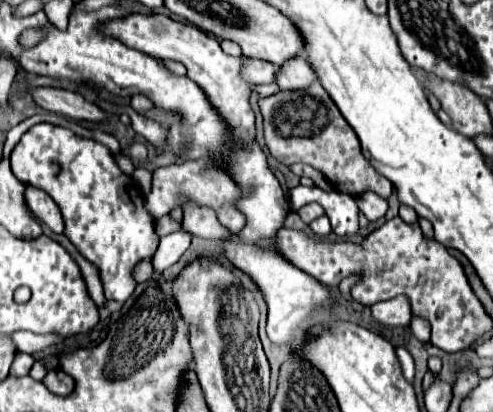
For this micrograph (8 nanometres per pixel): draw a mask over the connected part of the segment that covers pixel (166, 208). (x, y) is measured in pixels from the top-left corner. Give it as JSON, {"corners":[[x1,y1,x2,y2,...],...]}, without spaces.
{"corners":[[187,160,183,164,171,164,165,168,157,168,153,172,151,192,149,196,145,196,145,206,155,218,161,218,169,214,175,206,181,206,181,200,185,196,203,206,211,206,217,212,219,222,231,232,237,232,245,226,245,216,241,216,241,212,233,208,233,200,241,196,241,192,237,192,237,184,233,184,233,180,229,180,229,176,225,176,223,172,209,172,205,164,201,164,201,160]]}

